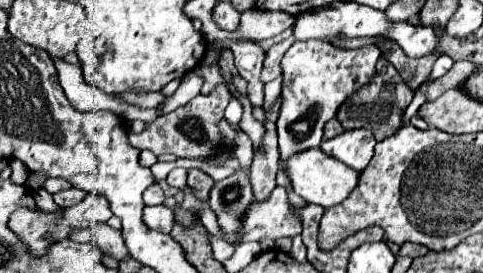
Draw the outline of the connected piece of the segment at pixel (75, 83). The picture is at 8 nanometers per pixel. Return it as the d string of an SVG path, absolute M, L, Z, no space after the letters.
M53 58L53 64L59 72L59 82L65 90L65 96L75 110L81 110L81 112L111 110L115 114L127 116L127 120L143 120L145 124L151 124L157 118L155 110L127 104L105 92L99 92L97 88L91 88L87 80L83 80L83 70L79 66L65 64L63 58Z

